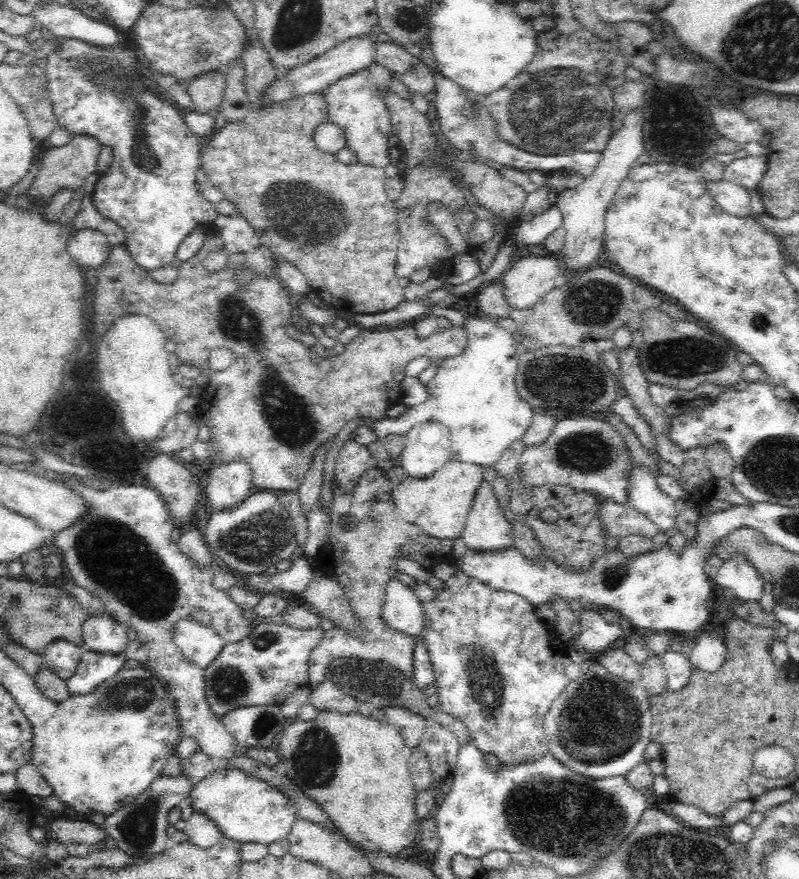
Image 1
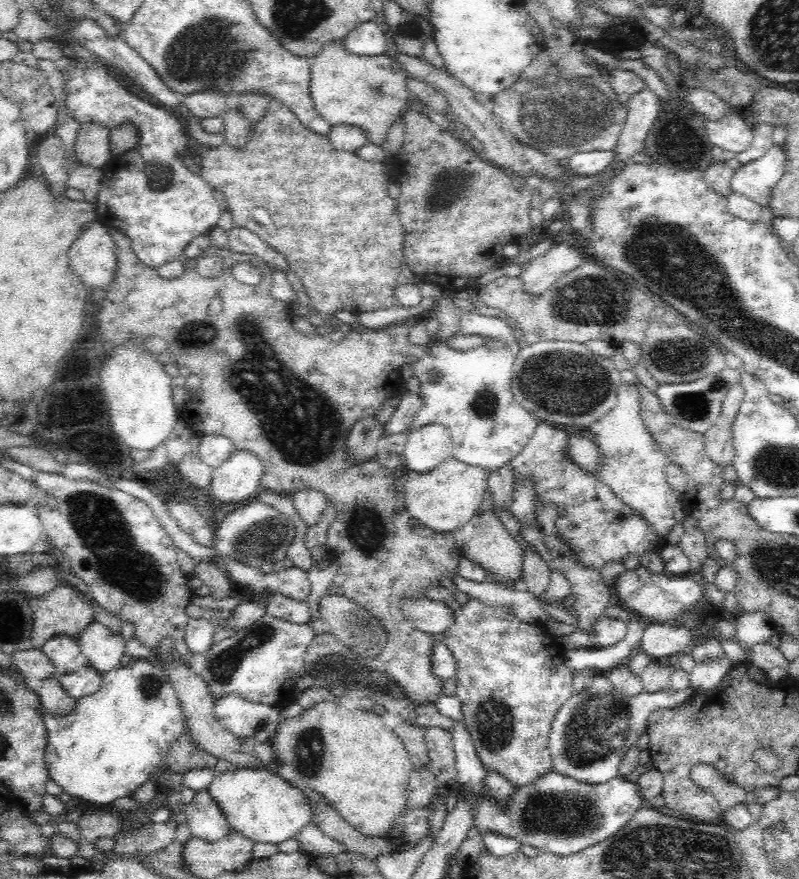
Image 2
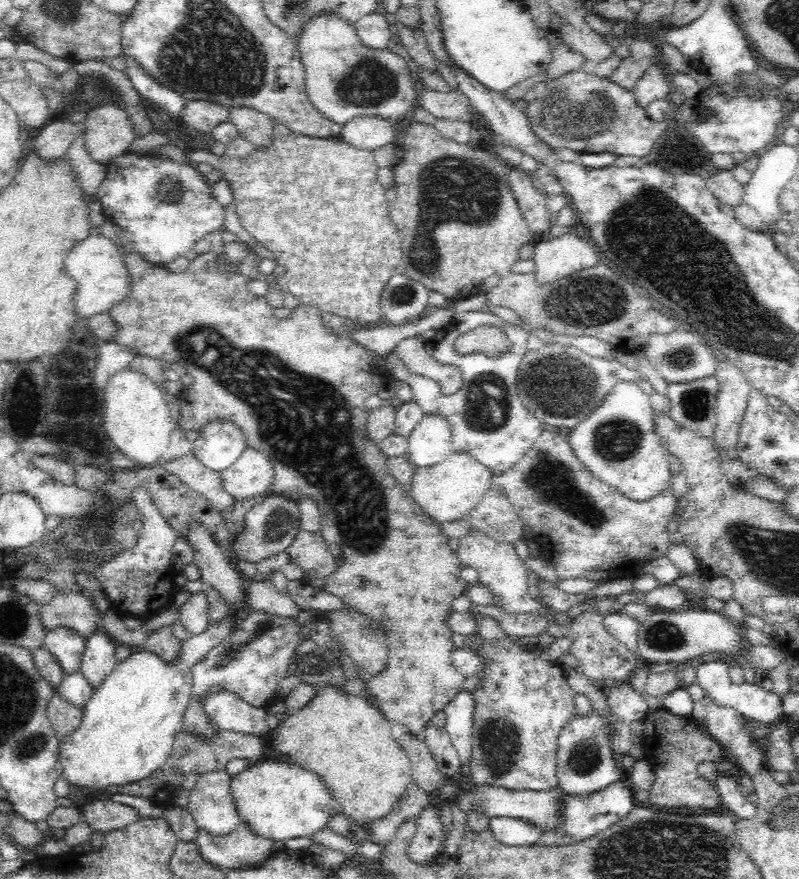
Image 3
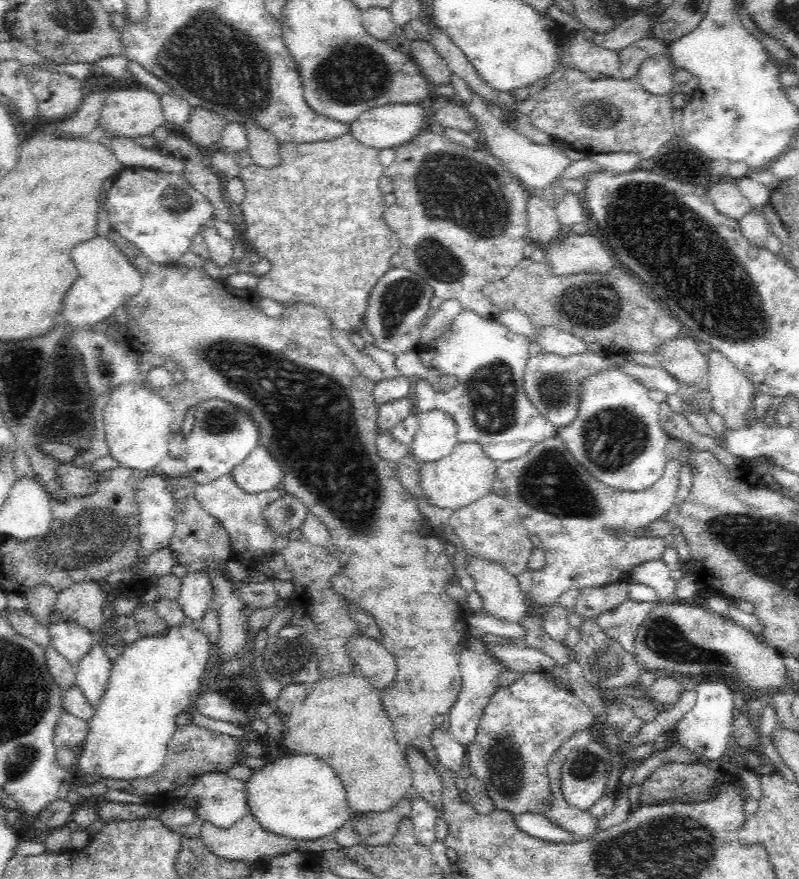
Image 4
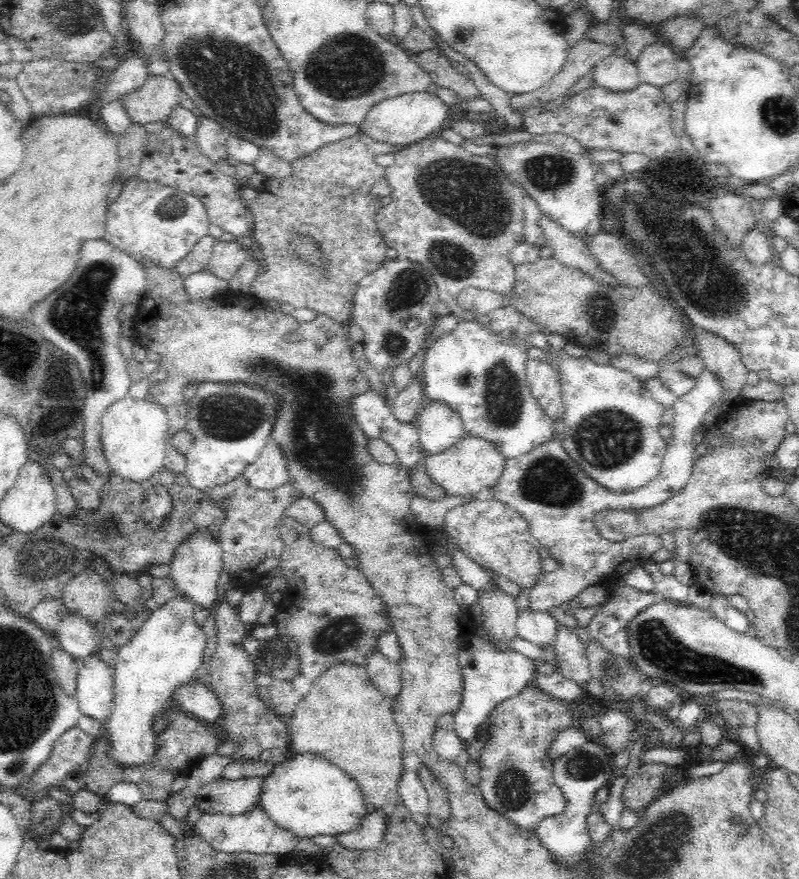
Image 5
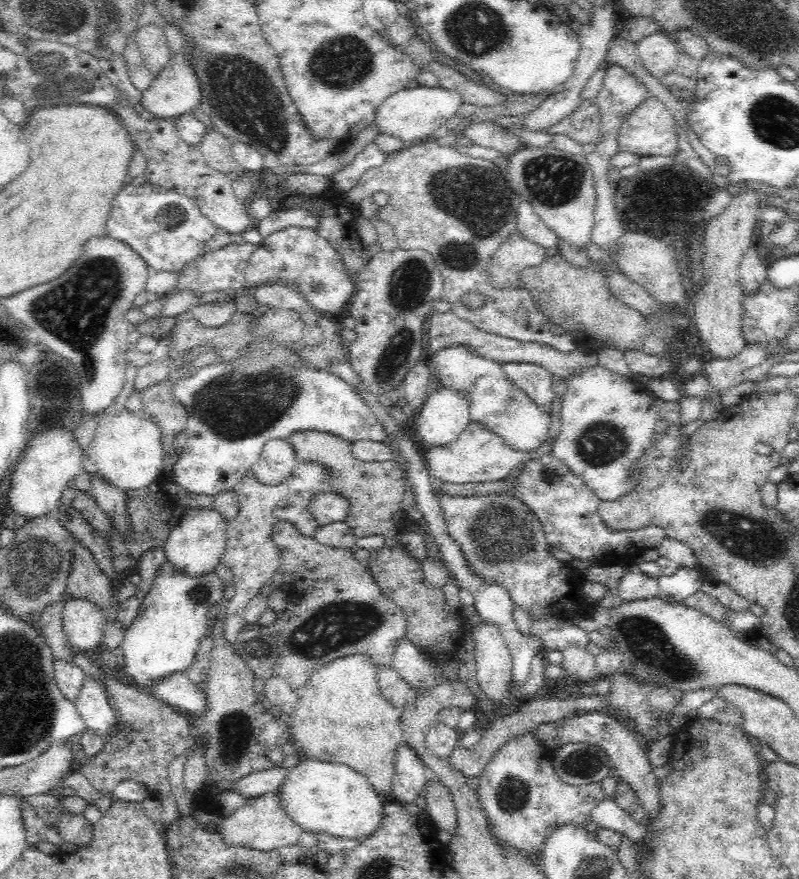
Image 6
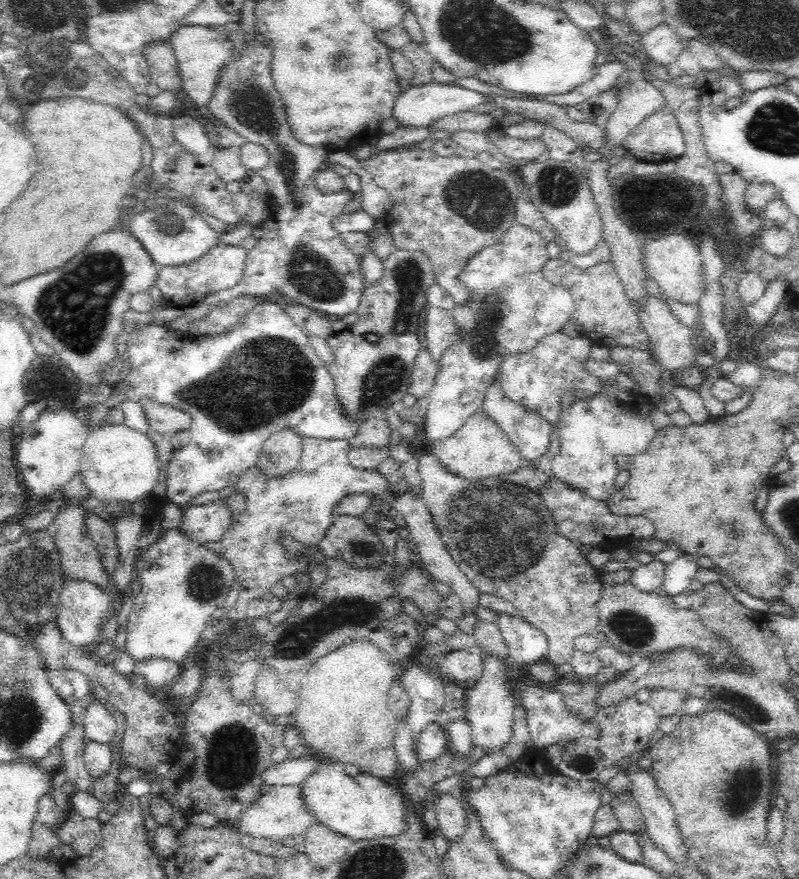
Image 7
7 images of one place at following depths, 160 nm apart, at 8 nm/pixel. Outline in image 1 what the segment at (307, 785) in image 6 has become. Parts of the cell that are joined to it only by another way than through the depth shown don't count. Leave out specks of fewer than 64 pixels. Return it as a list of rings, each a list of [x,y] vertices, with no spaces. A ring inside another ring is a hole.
[[[228,767],[202,780],[187,801],[193,810],[209,816],[224,837],[242,843],[270,845],[284,840],[299,819],[295,802],[284,793],[242,770]]]

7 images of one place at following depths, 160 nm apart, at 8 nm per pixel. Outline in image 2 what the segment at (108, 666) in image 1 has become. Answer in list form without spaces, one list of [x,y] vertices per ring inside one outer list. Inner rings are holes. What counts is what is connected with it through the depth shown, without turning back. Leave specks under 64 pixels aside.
[[[87,664],[72,674],[60,674],[55,677],[66,694],[78,700],[94,694],[98,690],[103,676]]]

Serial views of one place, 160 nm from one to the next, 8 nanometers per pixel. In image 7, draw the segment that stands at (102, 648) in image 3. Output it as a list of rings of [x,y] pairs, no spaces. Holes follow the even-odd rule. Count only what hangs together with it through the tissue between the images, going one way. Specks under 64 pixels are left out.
[[[96,701],[86,710],[84,729],[87,742],[112,746],[117,725],[112,714],[99,701]]]

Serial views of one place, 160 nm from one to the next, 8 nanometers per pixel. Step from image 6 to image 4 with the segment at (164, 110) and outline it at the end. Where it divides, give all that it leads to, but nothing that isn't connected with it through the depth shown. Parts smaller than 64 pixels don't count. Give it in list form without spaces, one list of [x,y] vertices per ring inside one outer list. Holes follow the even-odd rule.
[[[136,85],[132,88],[124,88],[112,92],[106,99],[102,109],[99,126],[102,126],[104,135],[100,139],[106,146],[110,147],[110,136],[121,134],[128,138],[151,135],[160,124],[164,124],[165,116],[162,106],[161,95],[143,85]]]

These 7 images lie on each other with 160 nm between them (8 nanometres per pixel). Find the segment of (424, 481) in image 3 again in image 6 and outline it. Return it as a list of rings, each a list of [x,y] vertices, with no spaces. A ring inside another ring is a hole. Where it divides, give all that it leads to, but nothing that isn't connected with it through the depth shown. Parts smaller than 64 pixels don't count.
[[[471,421],[452,442],[444,446],[429,447],[424,452],[424,462],[428,465],[433,480],[466,484],[488,482],[507,477],[514,468],[524,465],[534,458],[534,453],[514,450],[507,441],[493,430],[479,422]]]

